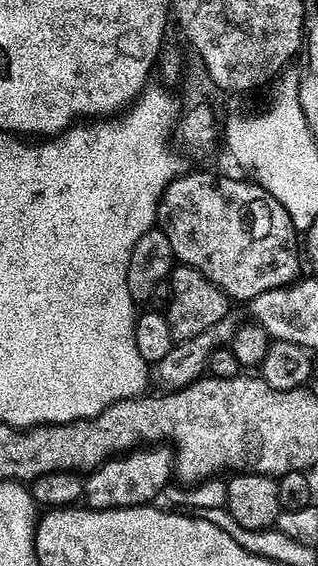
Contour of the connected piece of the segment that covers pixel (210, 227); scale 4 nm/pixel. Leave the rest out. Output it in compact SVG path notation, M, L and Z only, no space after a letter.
M186 173L168 183L155 206L155 225L166 235L176 262L197 270L232 302L249 303L265 291L283 289L300 276L299 261L295 258L297 230L289 215L258 185L235 177L214 177L211 173Z

